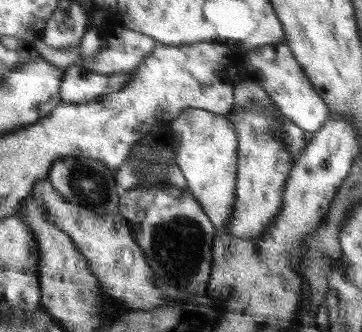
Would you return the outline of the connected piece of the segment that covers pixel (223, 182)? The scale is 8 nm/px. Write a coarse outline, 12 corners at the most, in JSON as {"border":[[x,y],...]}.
{"border":[[181,110],[175,162],[217,234],[235,203],[226,115]]}

